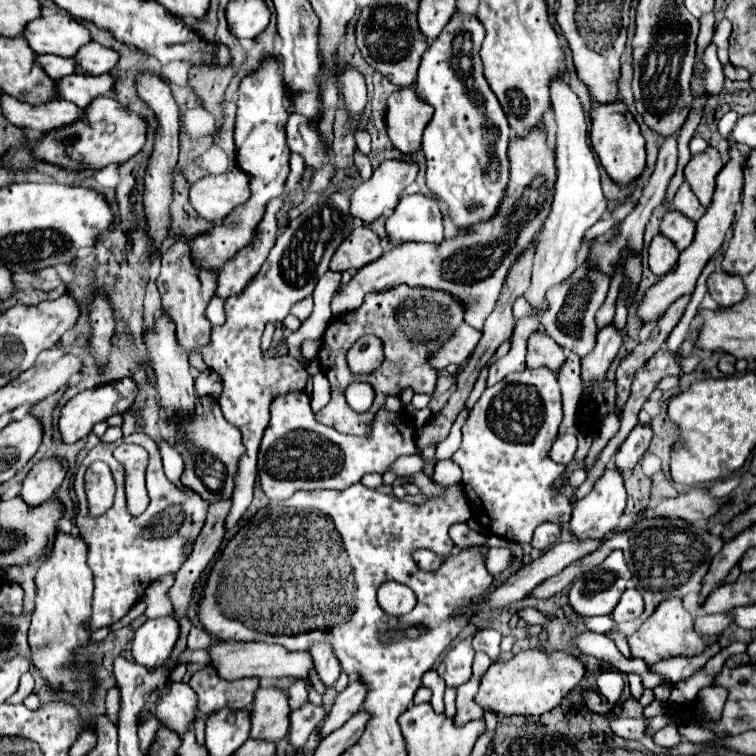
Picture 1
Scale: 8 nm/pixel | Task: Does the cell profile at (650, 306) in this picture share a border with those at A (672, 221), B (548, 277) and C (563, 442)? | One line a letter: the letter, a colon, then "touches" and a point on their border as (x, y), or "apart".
A: touches (692, 238)
B: apart
C: apart

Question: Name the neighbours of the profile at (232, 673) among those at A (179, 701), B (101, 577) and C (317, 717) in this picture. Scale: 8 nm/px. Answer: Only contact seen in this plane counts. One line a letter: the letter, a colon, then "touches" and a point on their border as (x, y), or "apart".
A: apart
B: apart
C: apart

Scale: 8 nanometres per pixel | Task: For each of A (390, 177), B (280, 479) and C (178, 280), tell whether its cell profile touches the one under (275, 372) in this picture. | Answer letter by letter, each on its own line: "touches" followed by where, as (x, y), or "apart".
A: touches (350, 208)
B: touches (268, 424)
C: touches (208, 340)

